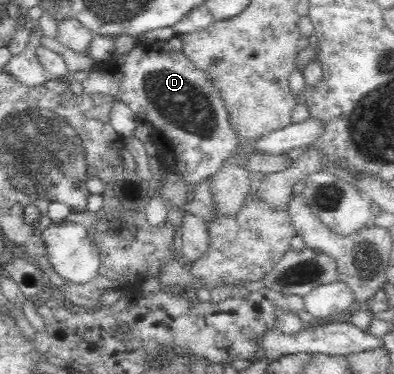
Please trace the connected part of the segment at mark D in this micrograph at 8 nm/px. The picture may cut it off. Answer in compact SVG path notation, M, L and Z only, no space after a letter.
M177 34L168 40L138 42L126 56L116 57L115 55L105 61L96 61L82 86L84 93L100 93L125 102L135 114L135 118L149 126L151 142L159 148L161 161L164 162L167 170L178 173L184 184L194 187L206 182L210 176L214 176L220 170L226 160L240 156L242 152L287 154L292 148L306 147L321 131L321 123L308 118L302 122L292 122L284 128L268 132L253 141L242 139L238 135L238 131L234 129L234 125L230 123L230 115L220 92L212 85L208 74L198 70L186 58L183 53L182 41Z

